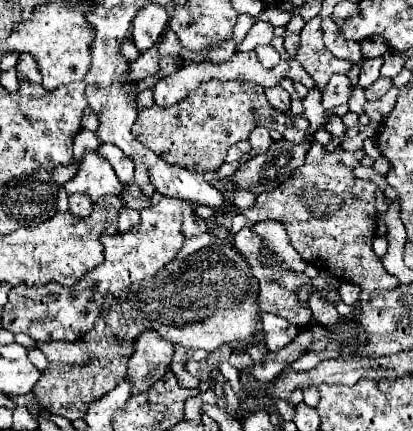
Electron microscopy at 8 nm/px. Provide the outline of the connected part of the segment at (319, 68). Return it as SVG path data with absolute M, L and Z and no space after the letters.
M321 16L311 18L299 36L301 36L301 46L295 58L315 80L317 88L323 88L333 72L347 74L351 70L353 64L349 60L341 60L325 48L321 40Z

